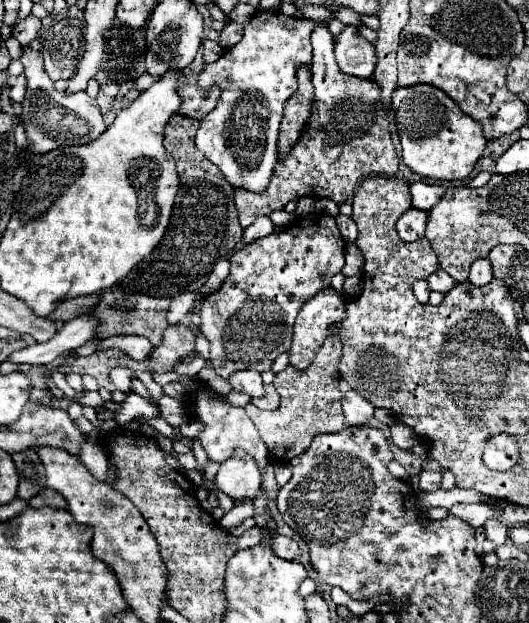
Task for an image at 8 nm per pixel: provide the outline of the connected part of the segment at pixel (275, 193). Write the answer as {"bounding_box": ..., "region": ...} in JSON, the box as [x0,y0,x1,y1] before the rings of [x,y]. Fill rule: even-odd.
{"bounding_box":[235,24,399,228],"region":[[[319,24],[311,34],[313,44],[313,110],[305,122],[303,134],[293,144],[287,158],[277,160],[273,180],[265,192],[249,192],[235,188],[235,208],[241,228],[247,228],[261,214],[283,210],[291,200],[303,196],[329,198],[343,204],[367,176],[395,176],[399,158],[389,134],[387,110],[381,108],[381,90],[373,80],[343,74],[335,62],[333,36],[325,24]]]}

